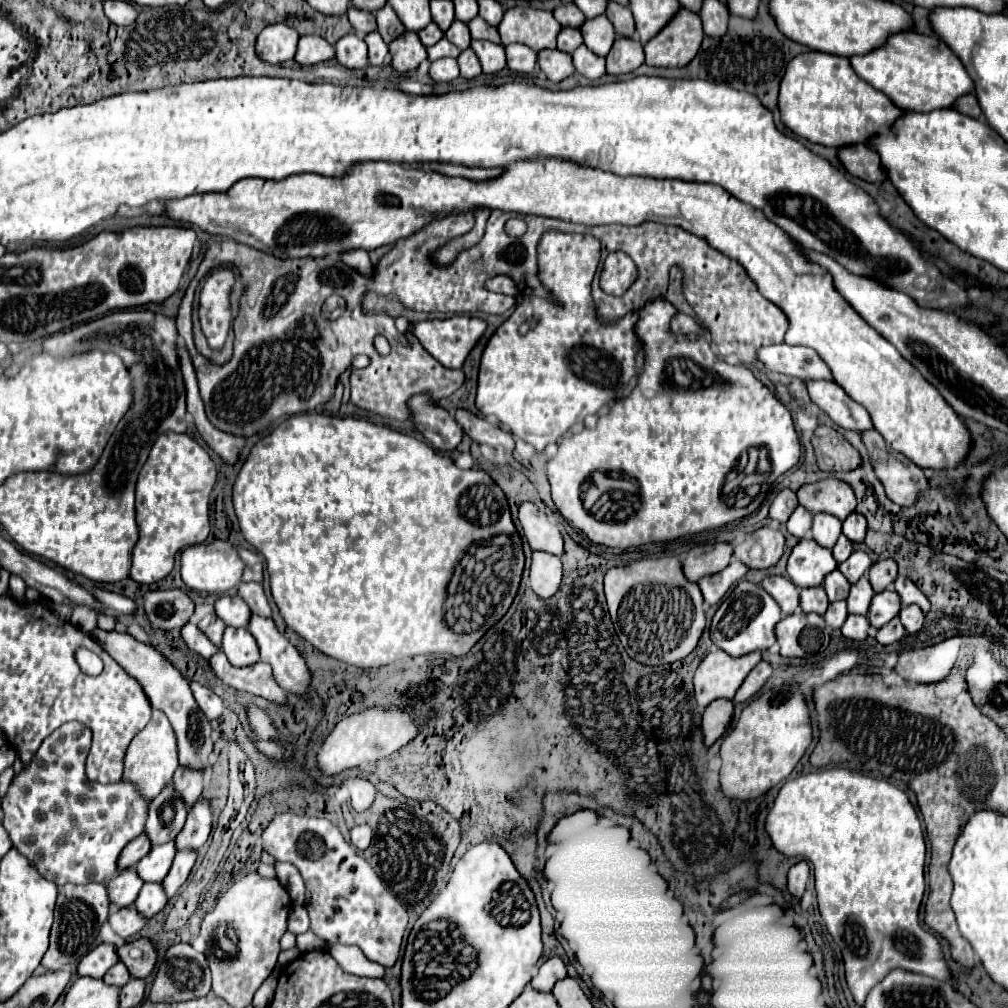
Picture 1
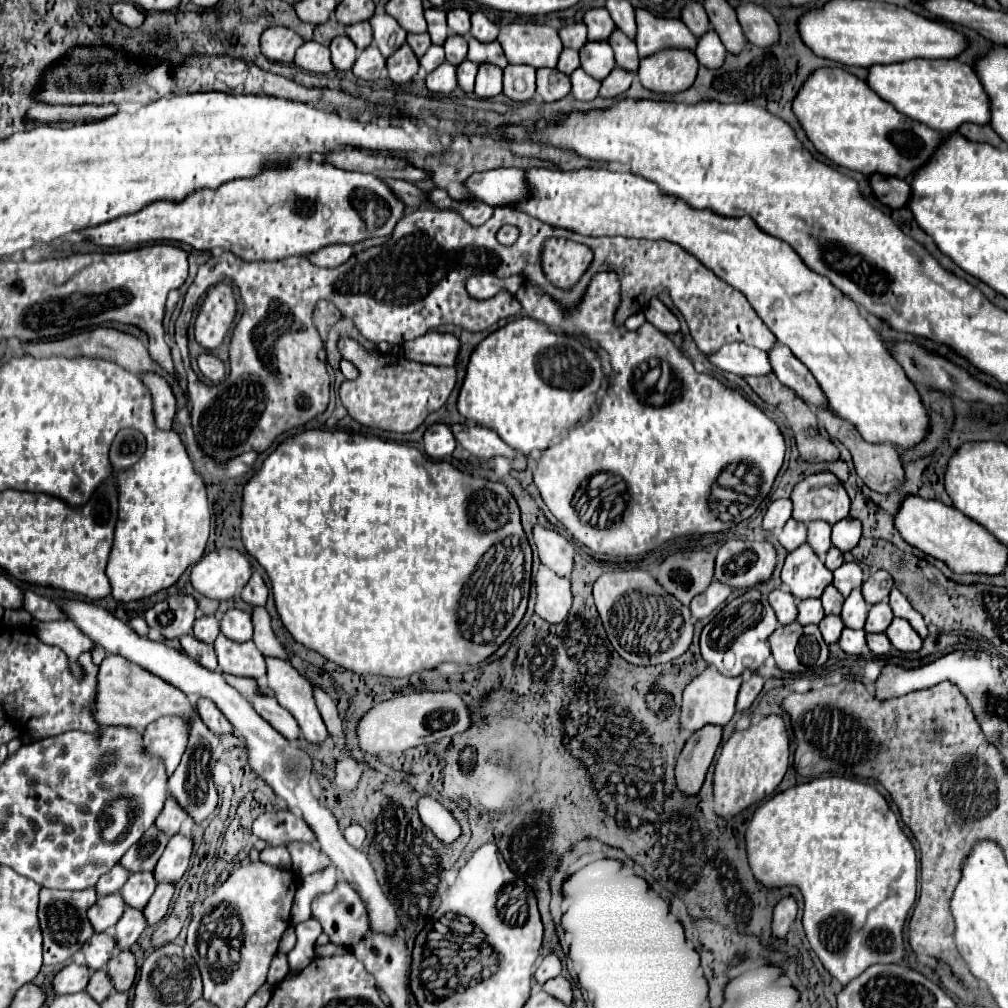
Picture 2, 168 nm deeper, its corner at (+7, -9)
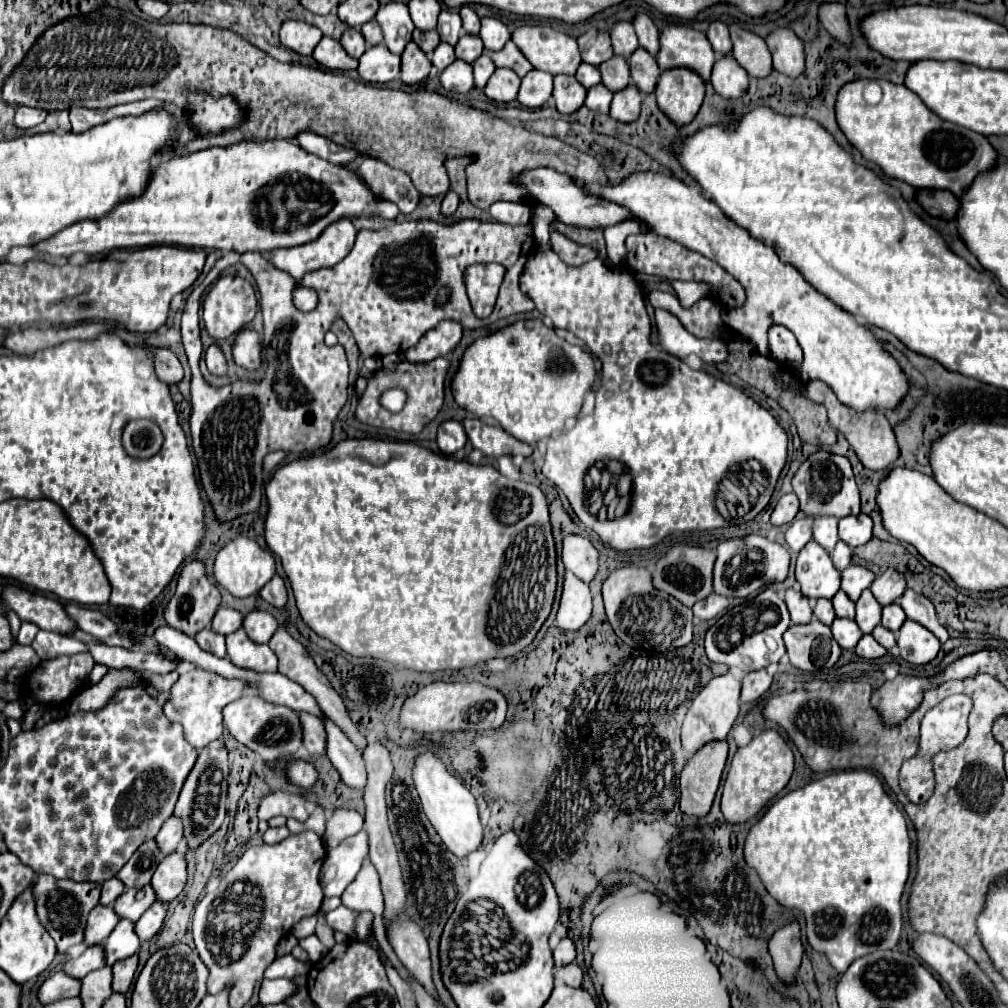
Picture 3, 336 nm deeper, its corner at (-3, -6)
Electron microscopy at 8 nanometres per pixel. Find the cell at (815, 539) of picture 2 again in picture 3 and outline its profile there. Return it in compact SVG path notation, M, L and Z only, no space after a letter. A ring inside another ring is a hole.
M820 516L814 520L812 538L830 554L838 542L838 520L832 516Z

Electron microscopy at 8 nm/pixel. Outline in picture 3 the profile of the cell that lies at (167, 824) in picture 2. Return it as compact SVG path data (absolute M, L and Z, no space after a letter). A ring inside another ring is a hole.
M174 816L168 818L168 822L164 822L162 830L154 838L154 842L156 842L158 850L162 852L162 856L172 854L180 840L182 840L182 826L180 826L180 818L174 818Z

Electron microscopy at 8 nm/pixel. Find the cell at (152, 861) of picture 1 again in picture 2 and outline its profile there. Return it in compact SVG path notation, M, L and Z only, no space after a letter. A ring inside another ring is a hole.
M140 871L140 873L130 875L130 879L124 883L120 893L122 893L128 907L144 909L148 899L152 897L154 889L156 889L154 871Z

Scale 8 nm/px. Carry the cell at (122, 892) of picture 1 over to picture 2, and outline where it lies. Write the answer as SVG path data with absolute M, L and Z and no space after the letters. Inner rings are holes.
M110 893L110 895L98 897L96 905L90 907L88 917L90 917L96 931L108 931L118 923L124 909L126 909L126 903L124 903L122 895L120 893Z

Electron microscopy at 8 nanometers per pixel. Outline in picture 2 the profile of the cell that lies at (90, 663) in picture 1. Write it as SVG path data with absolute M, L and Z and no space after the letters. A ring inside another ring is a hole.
M58 619L58 621L50 621L50 623L38 623L34 621L36 633L40 637L40 641L46 641L48 645L58 645L66 657L70 657L70 665L74 675L82 675L80 667L78 667L78 657L82 653L82 649L90 649L94 647L94 643L90 641L90 637L86 637L70 619Z

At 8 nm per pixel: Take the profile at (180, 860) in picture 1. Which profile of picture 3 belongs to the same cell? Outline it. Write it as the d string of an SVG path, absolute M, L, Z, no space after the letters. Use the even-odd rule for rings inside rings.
M154 902L142 914L142 918L136 922L136 936L140 938L140 942L152 940L160 932L160 926L164 922L164 916L166 916L166 908L164 908L162 902Z

